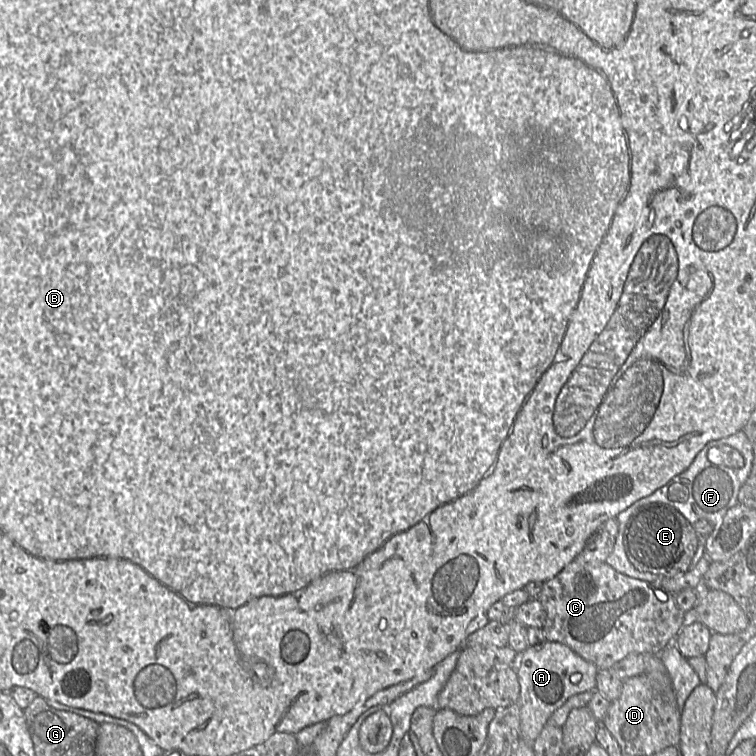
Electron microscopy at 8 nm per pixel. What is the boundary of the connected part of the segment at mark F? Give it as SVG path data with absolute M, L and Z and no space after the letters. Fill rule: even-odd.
M743 431L709 442L695 457L691 465L667 484L649 496L641 498L629 507L640 508L650 503L664 503L675 507L692 525L700 518L707 519L713 527L720 524L726 512L739 503L738 494L750 475L753 463L753 448Z

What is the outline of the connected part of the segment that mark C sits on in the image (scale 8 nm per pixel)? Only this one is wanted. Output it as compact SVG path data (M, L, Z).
M574 559L555 577L544 582L538 595L538 600L546 611L542 630L548 641L568 646L599 669L609 669L630 653L659 654L669 642L673 642L684 626L685 614L677 607L675 595L648 582L624 575L605 562L591 564Z

